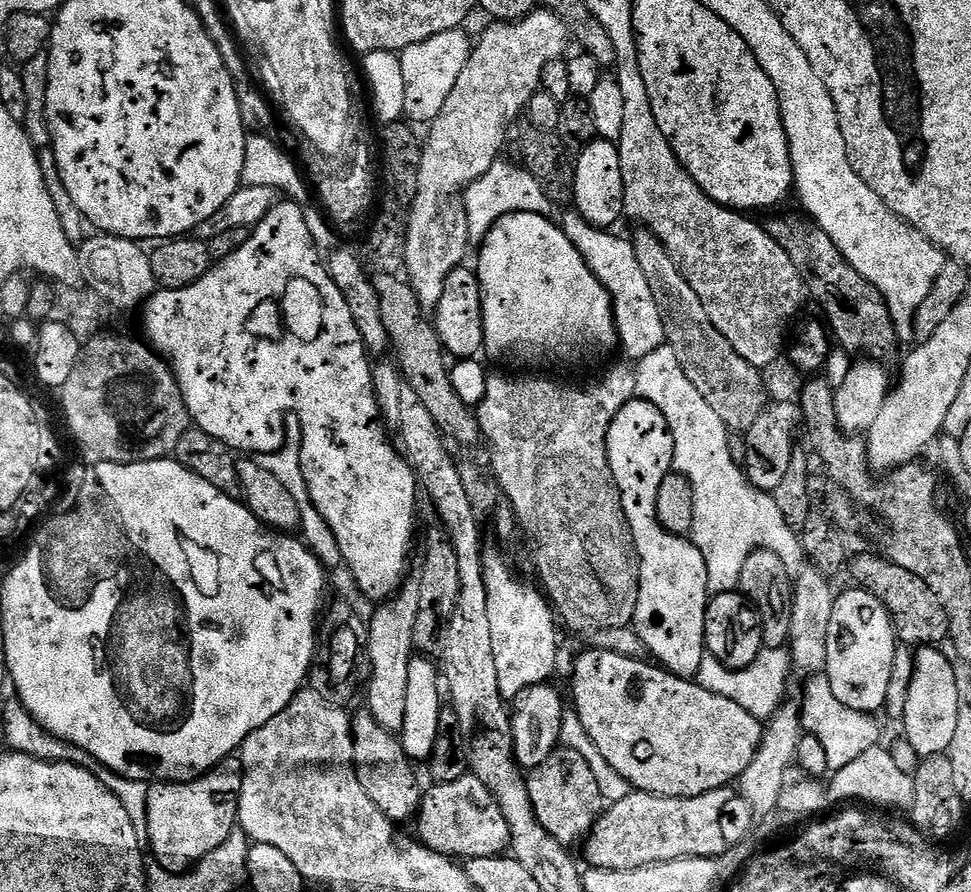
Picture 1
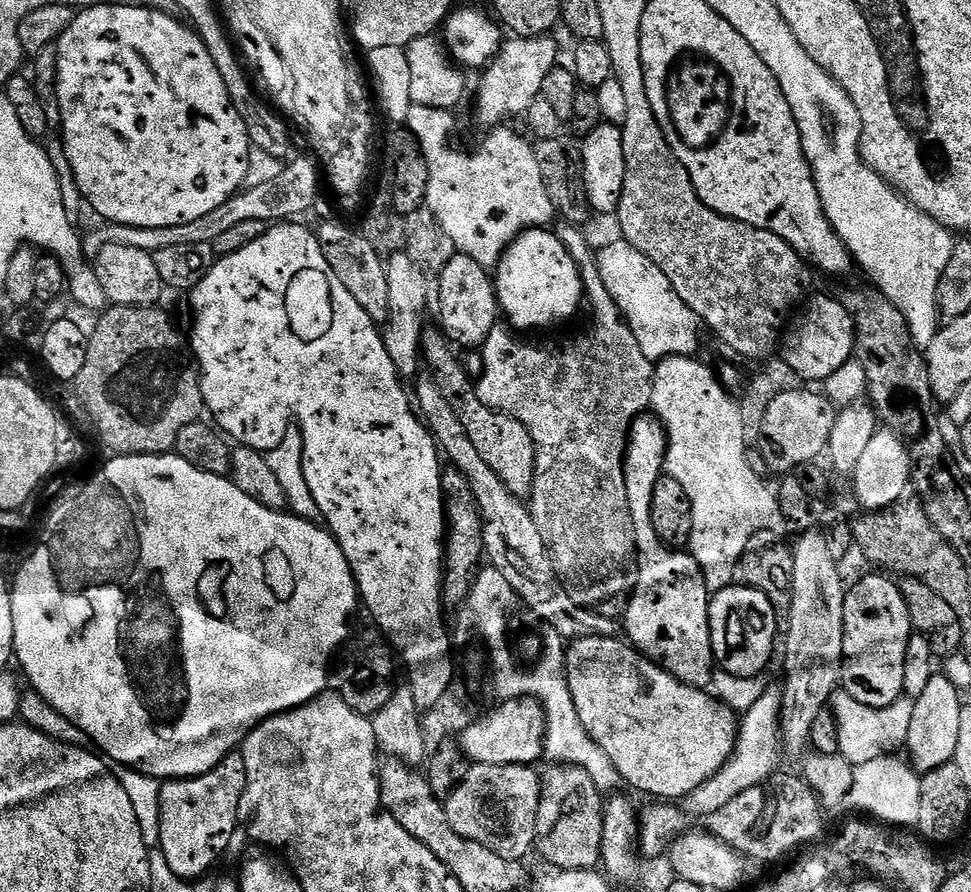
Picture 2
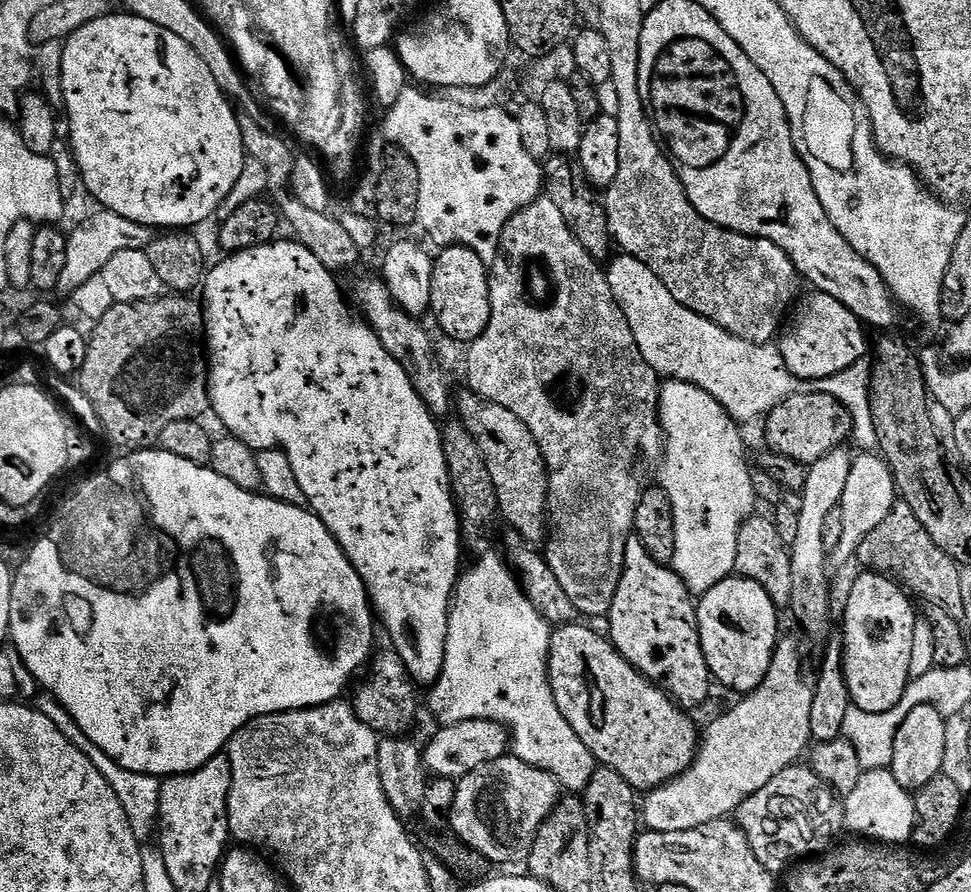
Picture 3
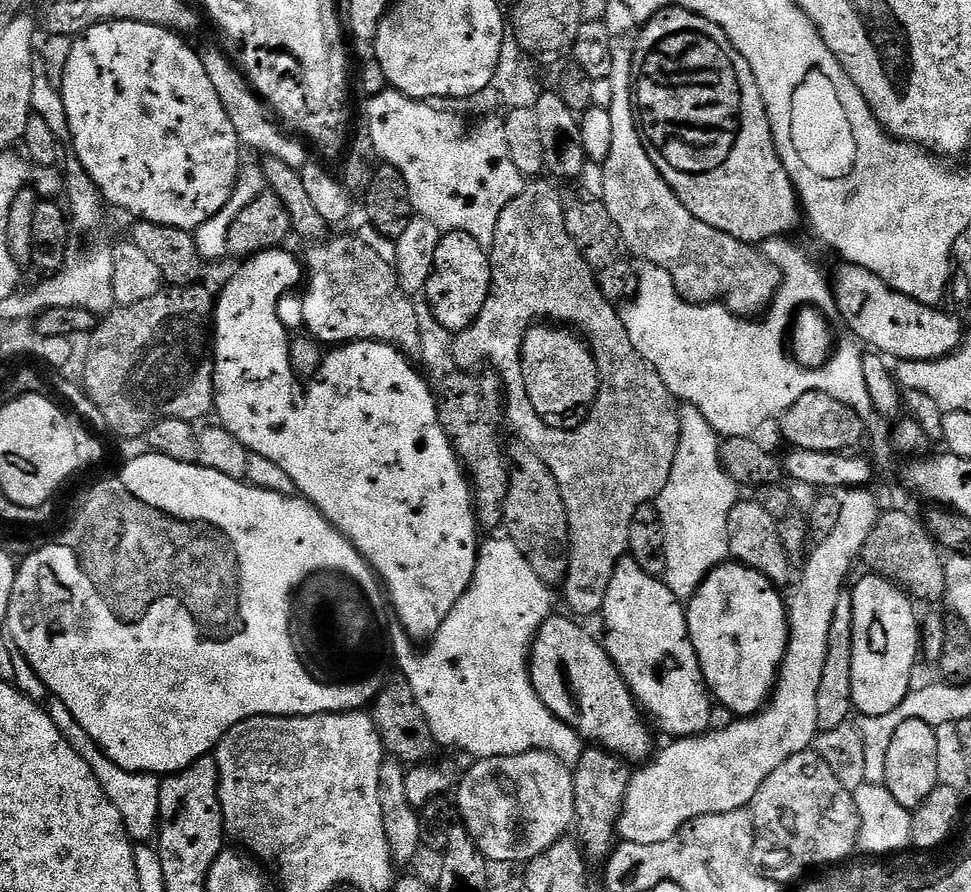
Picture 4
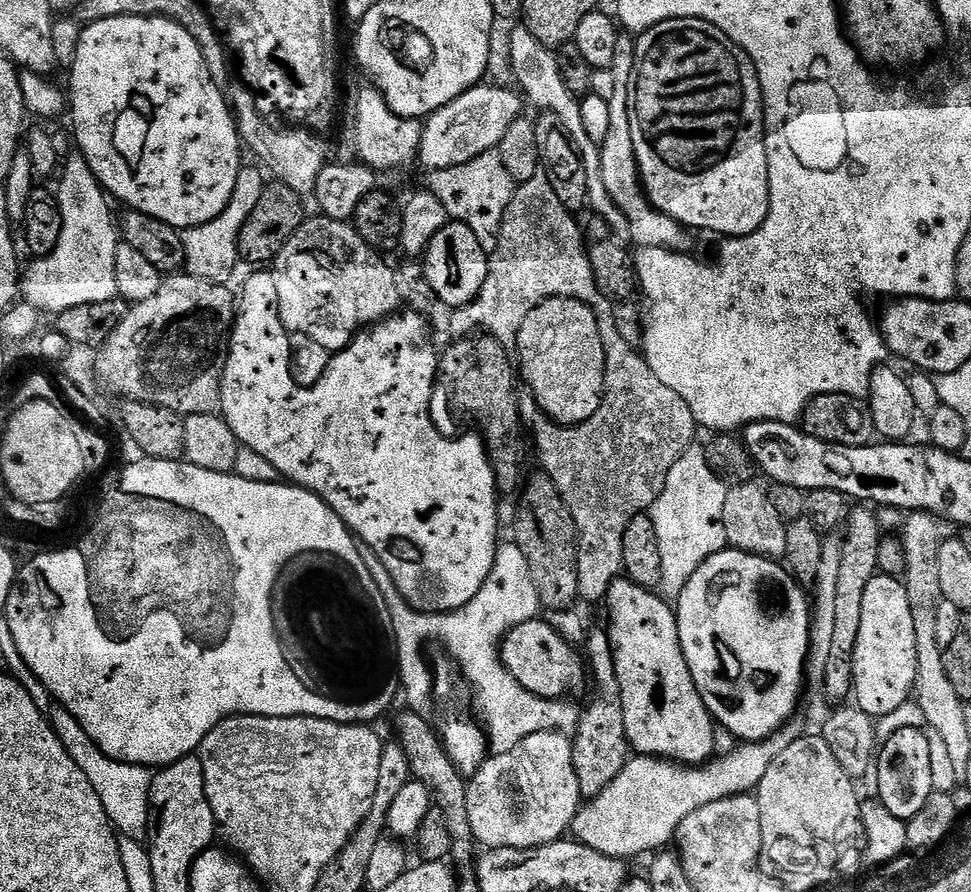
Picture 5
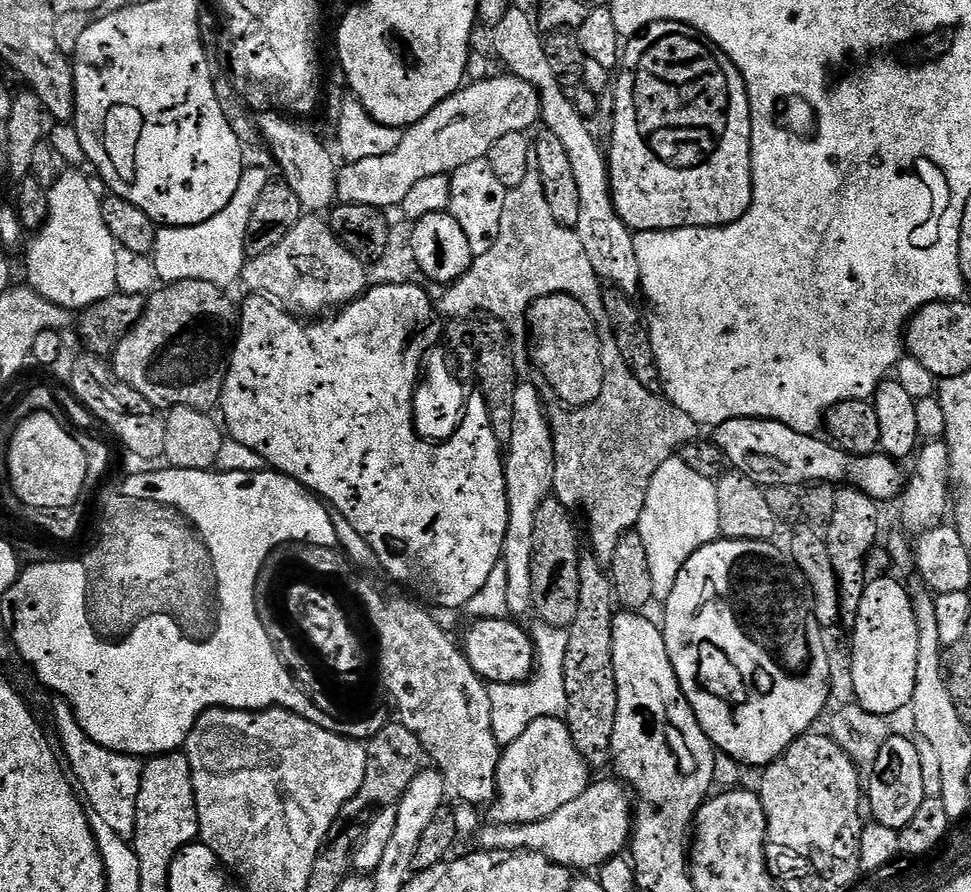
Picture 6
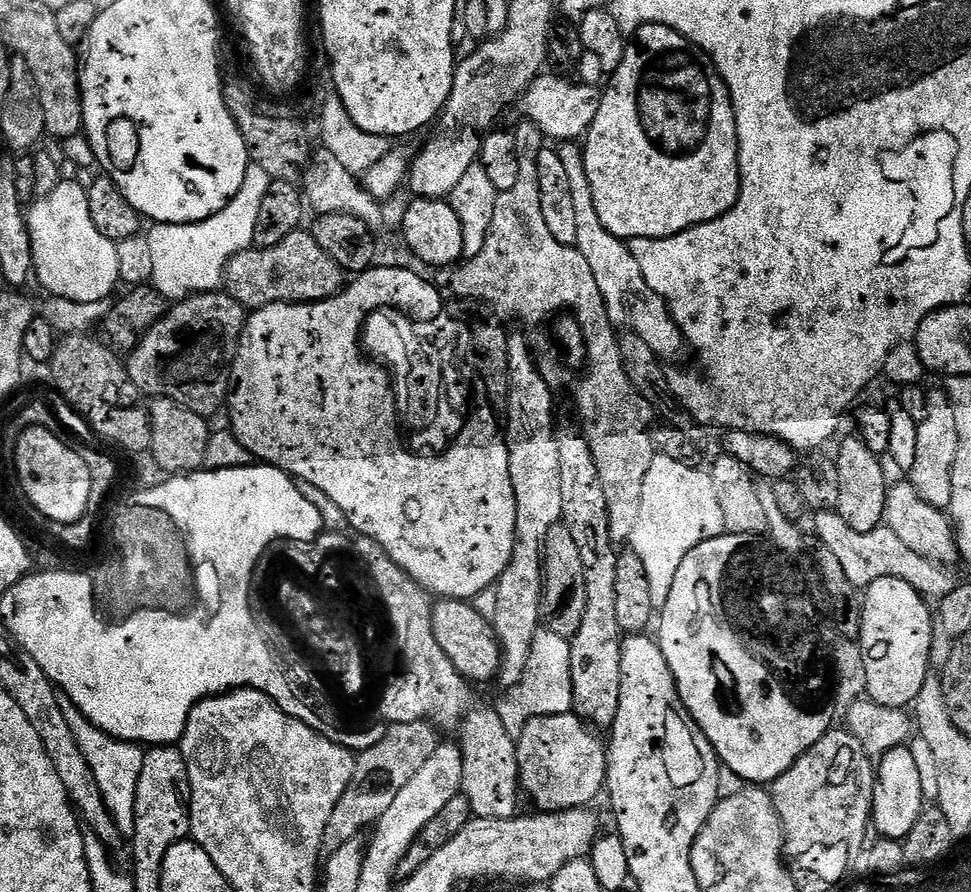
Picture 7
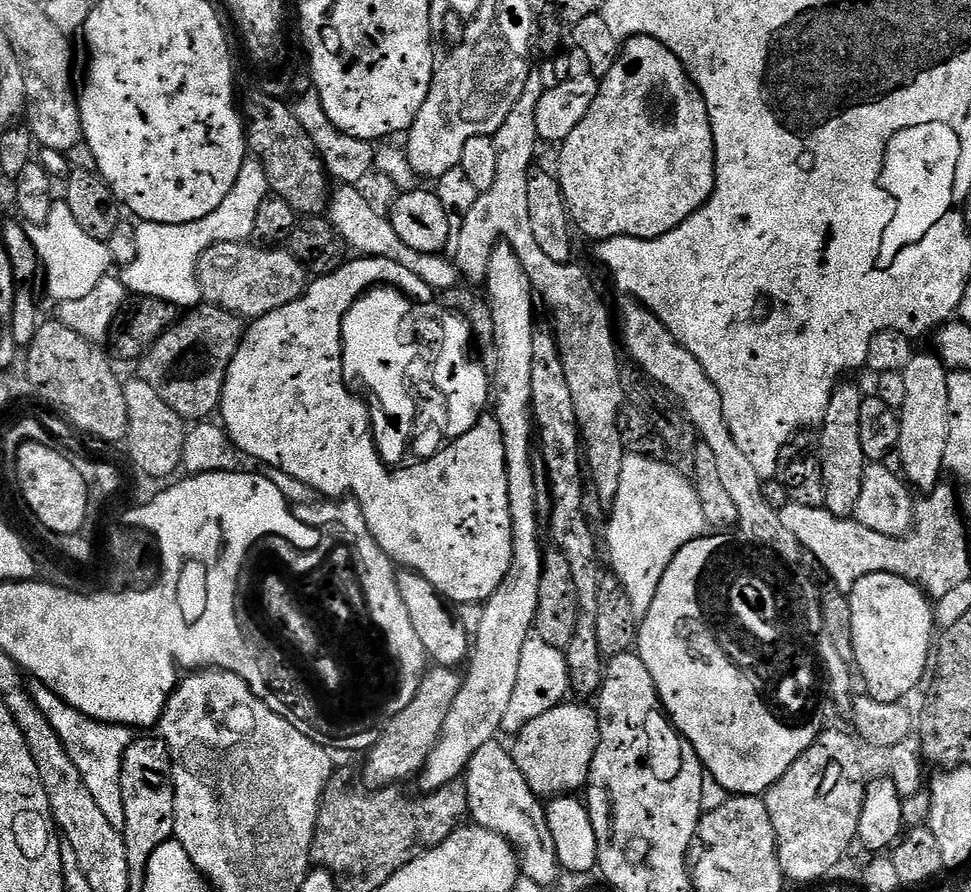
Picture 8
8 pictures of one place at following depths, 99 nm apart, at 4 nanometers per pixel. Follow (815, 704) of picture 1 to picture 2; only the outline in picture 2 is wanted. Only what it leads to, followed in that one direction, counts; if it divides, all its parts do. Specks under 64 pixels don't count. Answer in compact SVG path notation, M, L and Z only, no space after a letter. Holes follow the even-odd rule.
M840 690L834 697L835 704L834 715L839 755L843 756L849 764L857 766L876 758L896 754L907 745L910 718L914 718L914 703L911 699L901 698L885 708L871 708L862 706L862 702L854 702L854 698L850 698L850 694Z

